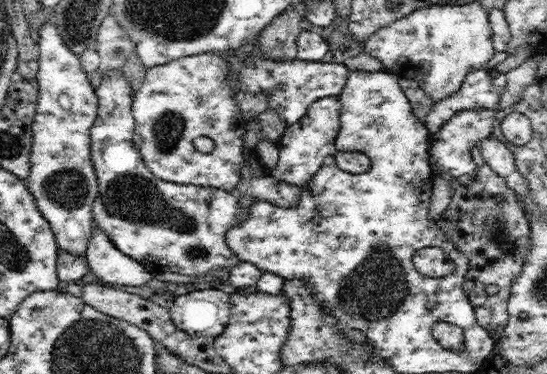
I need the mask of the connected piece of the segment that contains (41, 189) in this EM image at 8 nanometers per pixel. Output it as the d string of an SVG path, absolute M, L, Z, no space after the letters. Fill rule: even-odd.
M53 16L39 30L39 69L36 74L38 100L32 120L30 174L24 180L39 212L50 224L60 251L75 256L85 252L95 228L94 201L99 186L90 156L90 128L98 116L98 97L82 69L79 55L72 53L53 23Z

